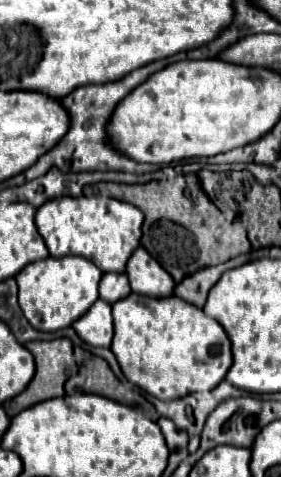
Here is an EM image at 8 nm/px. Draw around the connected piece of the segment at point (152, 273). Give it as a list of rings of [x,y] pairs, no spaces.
[[[137,247],[127,261],[127,275],[131,291],[147,297],[169,297],[173,295],[175,281],[159,267],[159,263],[147,253],[145,247]]]

